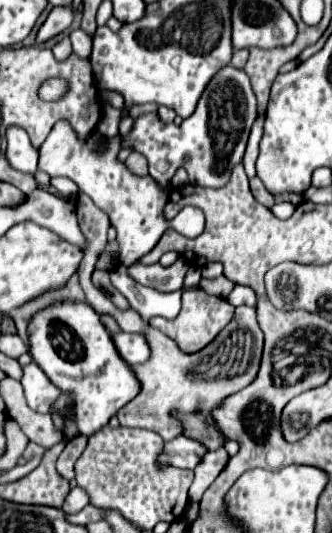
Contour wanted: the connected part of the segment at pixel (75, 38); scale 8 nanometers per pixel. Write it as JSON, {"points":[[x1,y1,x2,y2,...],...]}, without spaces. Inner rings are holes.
{"points":[[76,29,76,31,70,33,70,39,72,39,74,53,88,59,90,57,90,49,92,49,92,37,84,29]]}

